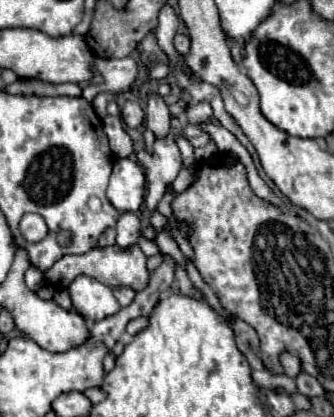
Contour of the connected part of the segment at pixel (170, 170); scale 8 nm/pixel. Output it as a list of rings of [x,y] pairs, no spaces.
[[[168,134],[166,138],[158,138],[152,146],[152,152],[145,149],[137,153],[140,166],[146,170],[148,178],[148,194],[146,194],[146,206],[148,210],[156,210],[158,202],[166,194],[168,186],[174,182],[182,168],[180,150],[174,142],[174,138]]]

